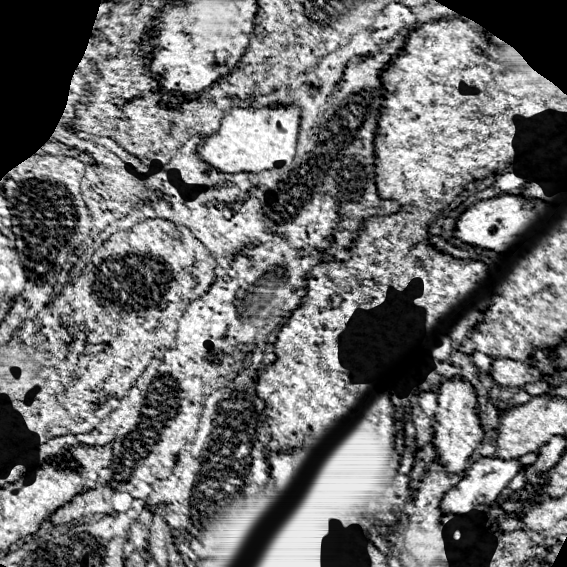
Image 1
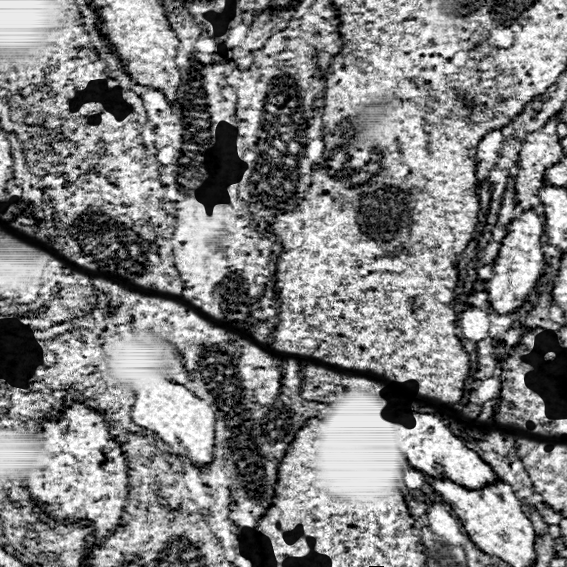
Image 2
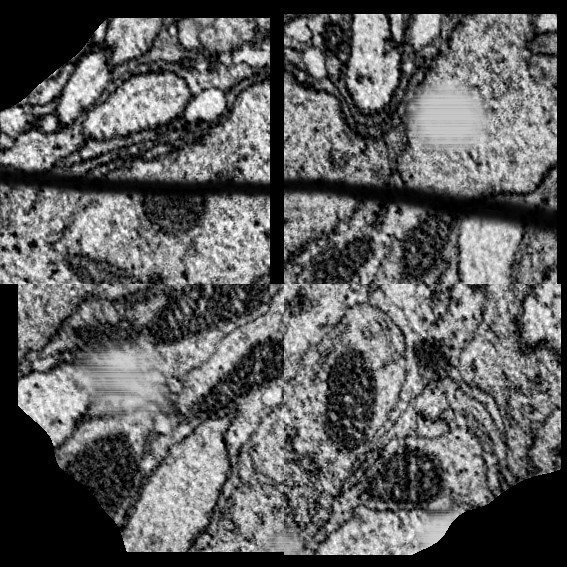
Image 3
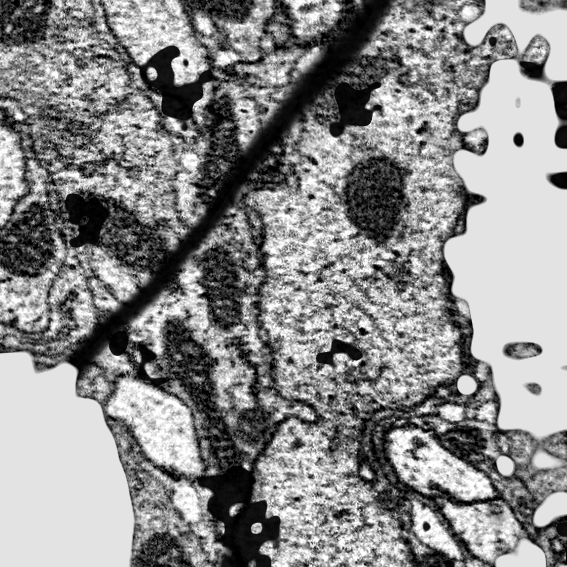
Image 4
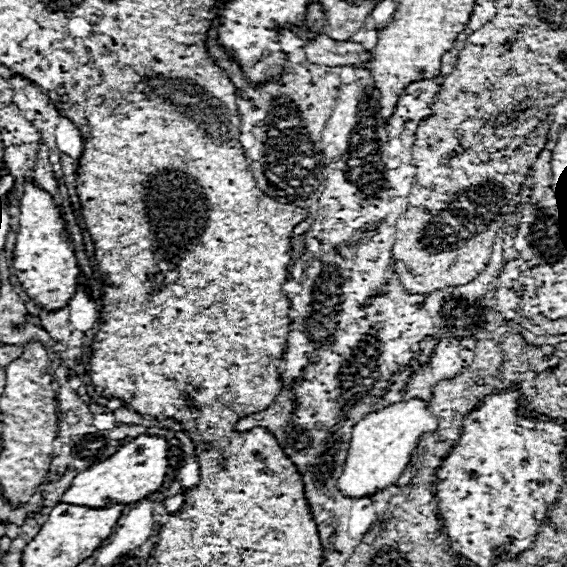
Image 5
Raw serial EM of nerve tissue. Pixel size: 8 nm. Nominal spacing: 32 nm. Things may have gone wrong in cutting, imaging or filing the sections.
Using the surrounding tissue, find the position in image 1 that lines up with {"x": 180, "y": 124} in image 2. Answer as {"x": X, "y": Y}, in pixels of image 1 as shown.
{"x": 133, "y": 425}

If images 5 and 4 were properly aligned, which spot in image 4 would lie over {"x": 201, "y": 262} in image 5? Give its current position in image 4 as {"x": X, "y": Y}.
{"x": 352, "y": 252}

